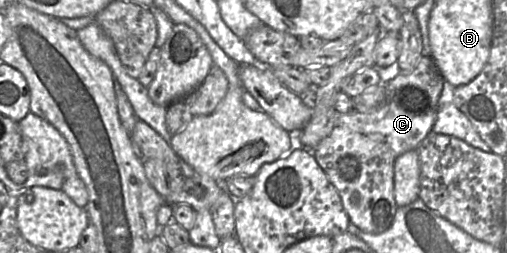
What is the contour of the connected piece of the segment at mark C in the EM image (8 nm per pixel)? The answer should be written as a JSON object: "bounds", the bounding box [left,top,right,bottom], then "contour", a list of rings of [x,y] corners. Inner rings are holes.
{"bounds":[336,56,444,157],"contour":[[[423,56],[411,73],[400,72],[394,79],[383,83],[385,102],[374,112],[351,112],[338,114],[336,126],[346,127],[375,141],[386,144],[395,157],[416,150],[419,144],[432,132],[437,119],[438,101],[444,79],[431,57]]]}

